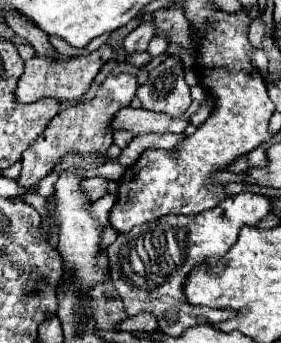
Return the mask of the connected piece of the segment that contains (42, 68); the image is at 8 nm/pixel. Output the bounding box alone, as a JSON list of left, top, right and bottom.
[17,45,113,103]

